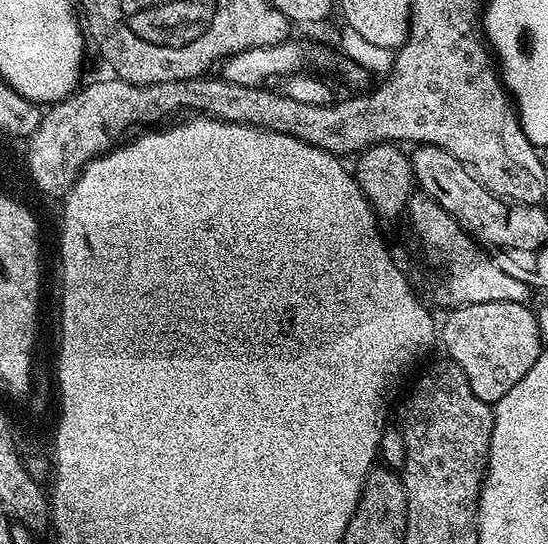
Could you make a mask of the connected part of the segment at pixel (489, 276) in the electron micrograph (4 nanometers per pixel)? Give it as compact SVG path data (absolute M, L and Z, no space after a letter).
M412 194L409 204L411 227L423 246L423 255L431 267L439 267L443 274L443 299L448 308L464 307L470 303L488 303L489 301L509 301L510 303L530 304L531 287L523 279L502 271L489 256L488 252L476 240L464 231L454 217L445 213L428 195Z

